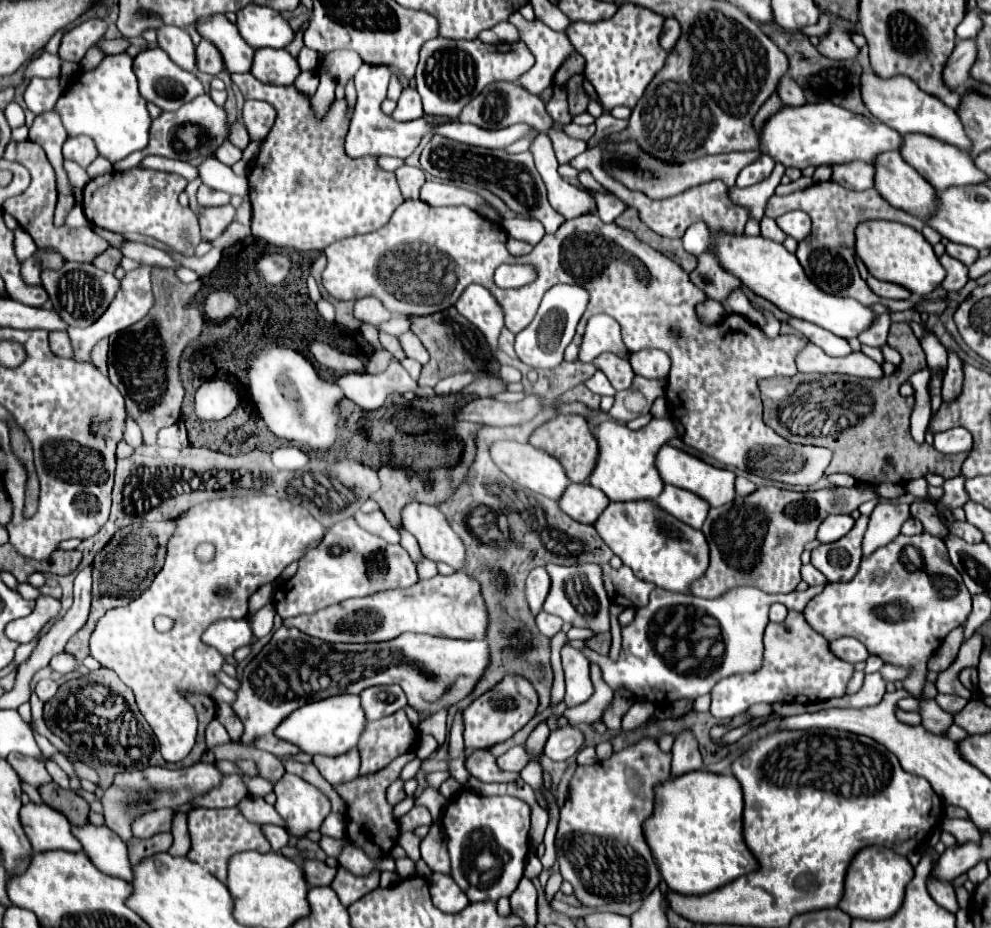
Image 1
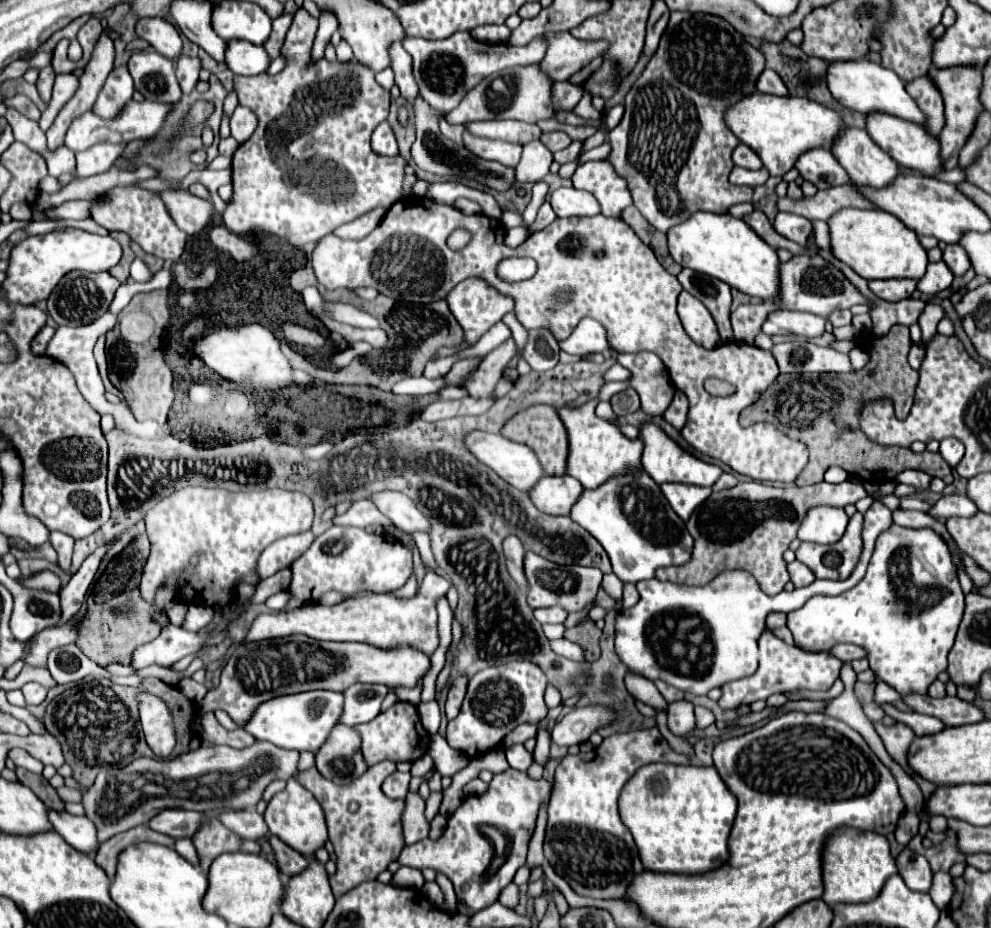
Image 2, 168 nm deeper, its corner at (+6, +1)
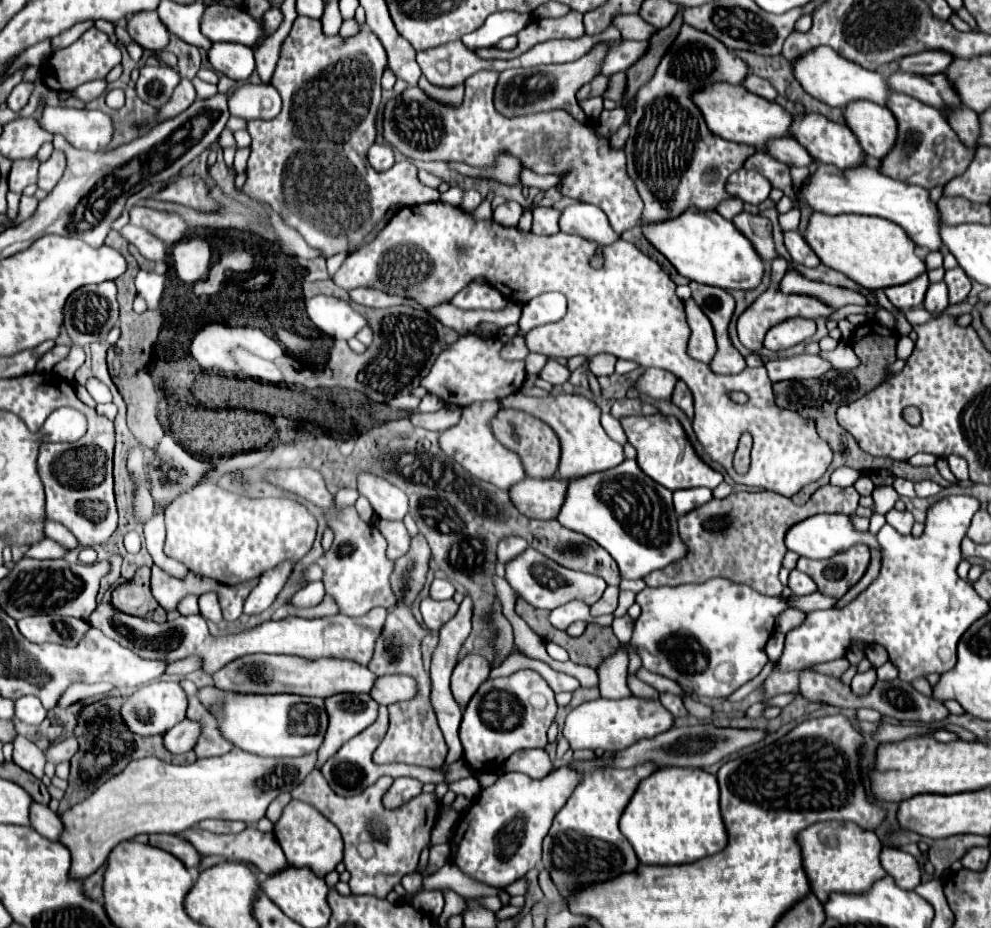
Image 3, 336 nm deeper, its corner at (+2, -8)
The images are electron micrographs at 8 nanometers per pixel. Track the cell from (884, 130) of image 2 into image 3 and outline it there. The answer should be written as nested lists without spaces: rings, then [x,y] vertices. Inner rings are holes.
[[[853,101],[849,109],[843,109],[843,117],[865,153],[877,159],[889,153],[897,137],[897,121],[889,109],[871,101]]]

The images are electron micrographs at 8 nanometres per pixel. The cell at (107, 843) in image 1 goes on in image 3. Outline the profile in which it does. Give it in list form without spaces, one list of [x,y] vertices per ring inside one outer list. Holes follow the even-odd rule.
[[[33,801],[31,811],[29,811],[29,819],[31,819],[31,827],[39,835],[43,835],[43,837],[47,837],[51,841],[59,839],[59,835],[63,831],[63,823],[61,823],[59,815],[53,813],[47,805],[41,805],[41,803]]]

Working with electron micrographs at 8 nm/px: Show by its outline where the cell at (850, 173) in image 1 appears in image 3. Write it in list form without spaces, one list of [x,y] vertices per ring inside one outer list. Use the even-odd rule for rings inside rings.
[[[785,137],[781,141],[773,141],[773,145],[769,145],[769,155],[775,157],[777,161],[785,163],[785,165],[797,165],[797,167],[809,167],[811,163],[811,155],[807,153],[807,149],[803,145],[799,145],[795,139]]]

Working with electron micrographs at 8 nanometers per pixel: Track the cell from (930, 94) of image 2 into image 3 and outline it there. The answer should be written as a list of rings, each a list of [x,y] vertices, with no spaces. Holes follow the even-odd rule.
[[[893,93],[889,97],[889,109],[893,111],[893,117],[897,117],[897,145],[889,151],[889,157],[881,159],[879,171],[883,171],[887,177],[893,177],[897,181],[905,181],[911,185],[921,185],[925,189],[933,189],[937,183],[947,185],[949,179],[959,177],[969,167],[969,161],[973,159],[973,151],[965,145],[961,145],[957,133],[949,127],[947,119],[939,109],[933,109],[931,105],[925,105],[905,93]],[[935,167],[943,167],[943,175],[939,179],[929,179],[929,173]]]

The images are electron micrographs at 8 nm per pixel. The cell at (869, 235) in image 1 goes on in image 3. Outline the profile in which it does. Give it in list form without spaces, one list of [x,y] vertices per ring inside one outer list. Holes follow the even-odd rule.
[[[813,213],[803,239],[823,265],[847,275],[865,289],[885,289],[903,285],[925,271],[925,263],[915,255],[915,243],[899,225],[869,215],[823,215]]]

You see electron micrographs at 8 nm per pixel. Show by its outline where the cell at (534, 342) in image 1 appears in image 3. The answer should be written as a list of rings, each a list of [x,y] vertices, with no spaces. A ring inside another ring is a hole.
[[[549,359],[547,365],[543,367],[543,371],[539,373],[539,377],[545,379],[545,381],[549,381],[549,383],[553,383],[553,385],[563,385],[565,381],[569,381],[571,371],[565,365],[557,363],[555,359]]]

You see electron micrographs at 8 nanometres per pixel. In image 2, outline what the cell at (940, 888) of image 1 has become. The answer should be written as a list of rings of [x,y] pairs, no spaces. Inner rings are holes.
[[[905,848],[897,856],[897,866],[899,866],[901,878],[905,880],[905,884],[911,890],[929,892],[929,888],[933,884],[933,870],[931,870],[929,862],[923,856],[913,854],[909,848]]]

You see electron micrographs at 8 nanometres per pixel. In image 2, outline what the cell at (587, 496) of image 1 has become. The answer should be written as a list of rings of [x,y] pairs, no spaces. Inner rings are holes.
[[[565,474],[565,476],[543,476],[537,488],[533,488],[529,494],[533,504],[541,512],[553,516],[569,516],[581,492],[583,486]]]

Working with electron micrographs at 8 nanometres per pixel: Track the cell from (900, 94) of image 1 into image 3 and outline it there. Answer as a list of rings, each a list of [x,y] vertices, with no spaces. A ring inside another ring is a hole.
[[[821,45],[821,49],[815,49],[815,53],[805,53],[805,57],[801,57],[801,61],[793,61],[793,75],[797,77],[797,81],[801,83],[801,87],[815,97],[821,103],[827,103],[831,107],[845,107],[851,101],[857,99],[867,99],[867,101],[875,101],[879,105],[887,103],[887,95],[891,93],[891,89],[885,83],[885,77],[877,71],[869,71],[869,69],[861,69],[861,65],[853,63],[853,61],[845,61],[845,57],[841,57],[839,53],[835,53],[833,49]]]

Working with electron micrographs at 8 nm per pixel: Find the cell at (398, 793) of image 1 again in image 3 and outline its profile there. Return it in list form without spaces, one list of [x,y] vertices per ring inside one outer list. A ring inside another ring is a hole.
[[[397,777],[393,787],[389,789],[389,793],[383,797],[383,803],[385,803],[385,807],[395,809],[395,807],[403,805],[405,801],[417,797],[421,793],[421,787],[423,787],[423,783],[413,777]]]

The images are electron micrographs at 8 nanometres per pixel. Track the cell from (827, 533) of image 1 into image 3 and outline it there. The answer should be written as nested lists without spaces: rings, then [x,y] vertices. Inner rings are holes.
[[[813,515],[813,517],[807,517],[805,521],[799,521],[797,525],[793,525],[793,529],[789,529],[789,533],[785,535],[787,549],[795,551],[797,555],[807,557],[807,559],[829,559],[841,551],[847,551],[855,543],[873,545],[873,541],[875,541],[875,537],[871,533],[855,531],[851,527],[851,521],[847,515]]]

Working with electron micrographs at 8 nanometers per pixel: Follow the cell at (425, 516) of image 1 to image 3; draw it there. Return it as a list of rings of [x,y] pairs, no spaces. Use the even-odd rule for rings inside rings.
[[[359,473],[357,475],[357,491],[369,499],[375,513],[381,519],[403,519],[409,511],[407,497],[401,489],[397,489],[393,483],[371,475],[371,473]]]

